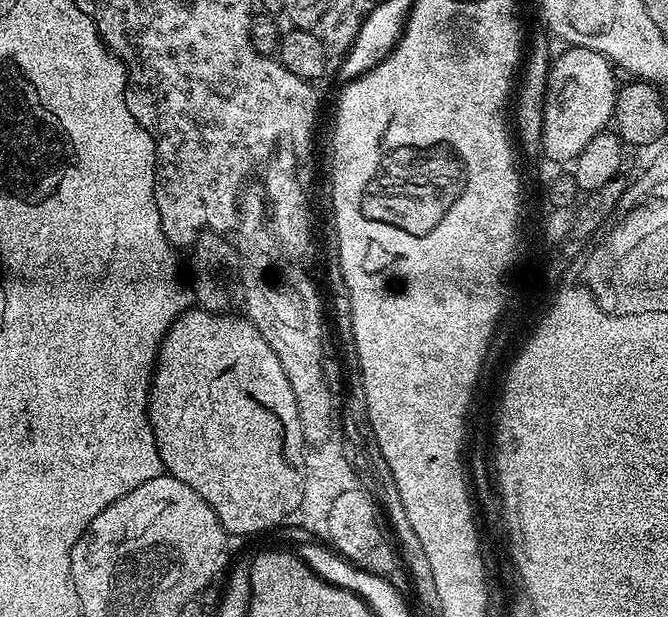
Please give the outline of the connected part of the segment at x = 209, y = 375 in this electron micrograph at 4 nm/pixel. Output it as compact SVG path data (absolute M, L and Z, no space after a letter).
M199 306L189 307L164 333L164 341L158 346L157 363L150 380L148 398L148 420L155 436L156 449L164 463L164 471L169 476L178 478L178 482L186 482L194 494L202 494L206 502L214 510L220 525L229 537L252 536L255 532L279 529L277 520L296 505L301 490L300 434L298 423L298 406L294 402L294 390L290 390L290 378L286 378L286 370L282 370L282 362L278 362L278 354L270 350L266 338L252 325L251 319L243 315L208 312Z

